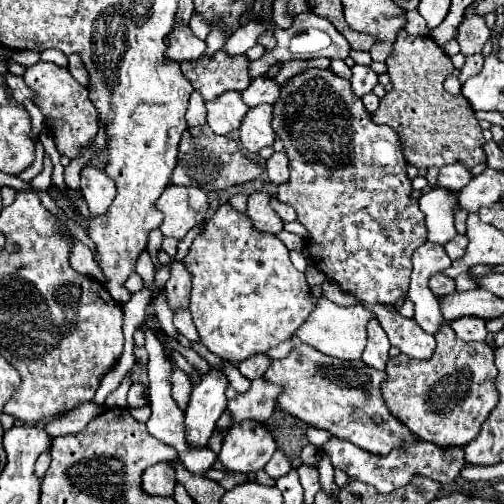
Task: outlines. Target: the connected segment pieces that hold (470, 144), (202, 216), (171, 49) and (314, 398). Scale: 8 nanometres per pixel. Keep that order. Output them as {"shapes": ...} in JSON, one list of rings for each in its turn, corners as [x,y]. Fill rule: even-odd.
{"shapes":[[[[399,31],[393,51],[387,57],[387,67],[393,91],[381,99],[381,105],[371,117],[373,123],[389,125],[397,131],[409,165],[429,169],[463,163],[463,167],[471,169],[485,163],[483,131],[469,101],[443,89],[445,77],[453,73],[453,63],[431,37],[413,37],[407,31]]],[[[169,185],[155,201],[155,209],[163,213],[161,233],[181,241],[189,229],[205,223],[209,199],[199,187]]],[[[175,23],[169,39],[171,41],[165,51],[165,63],[169,63],[169,61],[177,61],[177,63],[195,61],[195,59],[201,59],[205,53],[205,41],[197,39],[191,33],[191,29],[183,23]]],[[[297,343],[285,359],[271,361],[263,379],[283,387],[275,399],[283,413],[293,415],[317,429],[325,429],[339,439],[349,439],[373,455],[387,455],[391,449],[401,447],[403,441],[417,439],[389,413],[383,401],[381,383],[387,379],[387,373],[367,367],[363,361],[333,359],[309,345]]]]}

